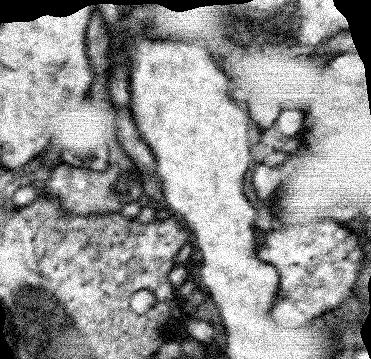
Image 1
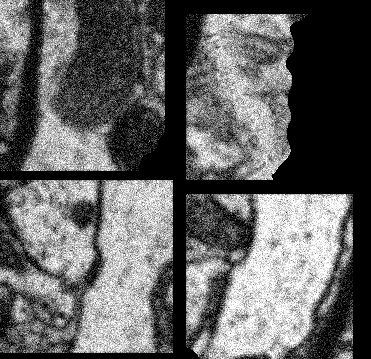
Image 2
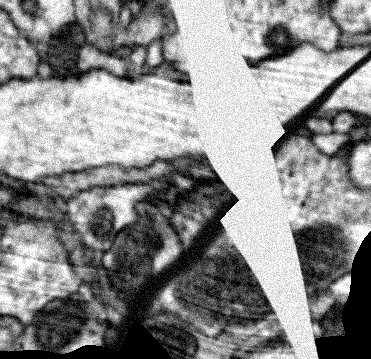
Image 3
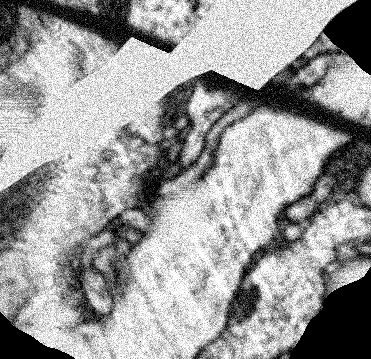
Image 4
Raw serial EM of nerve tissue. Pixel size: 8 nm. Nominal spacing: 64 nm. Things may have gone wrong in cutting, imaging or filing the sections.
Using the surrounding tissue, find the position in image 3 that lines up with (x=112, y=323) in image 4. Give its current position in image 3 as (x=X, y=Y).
(x=353, y=105)

